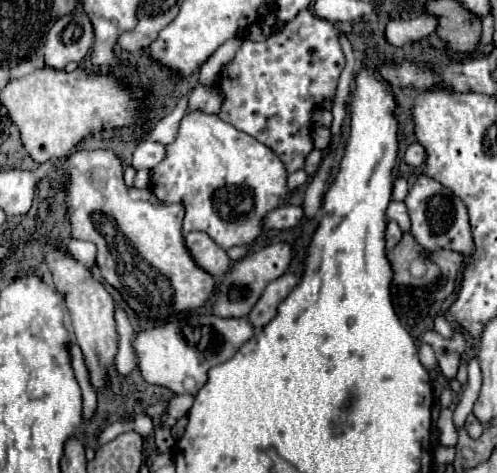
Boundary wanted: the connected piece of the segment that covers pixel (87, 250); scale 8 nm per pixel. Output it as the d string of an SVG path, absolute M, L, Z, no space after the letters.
M70 239L66 243L66 247L70 247L70 251L74 251L76 259L82 259L82 263L86 263L88 267L94 265L94 257L96 257L96 245L92 241L78 241L78 239Z

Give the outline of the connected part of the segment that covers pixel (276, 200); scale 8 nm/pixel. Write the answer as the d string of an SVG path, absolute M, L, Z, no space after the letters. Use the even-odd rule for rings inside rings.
M186 109L176 139L166 145L164 159L152 169L150 189L162 203L182 203L186 209L182 231L202 231L208 233L222 249L230 249L234 245L252 243L262 231L262 219L268 211L278 207L288 195L286 187L286 167L274 155L270 147L256 141L248 133L238 131L230 123L222 121L218 115L208 115L202 111Z

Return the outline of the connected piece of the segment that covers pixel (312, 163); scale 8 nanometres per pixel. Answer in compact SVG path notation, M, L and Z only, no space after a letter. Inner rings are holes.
M312 149L312 151L308 153L308 157L306 157L306 165L304 165L304 169L306 169L308 175L312 175L312 173L318 169L320 159L322 159L322 153L320 153L318 149Z

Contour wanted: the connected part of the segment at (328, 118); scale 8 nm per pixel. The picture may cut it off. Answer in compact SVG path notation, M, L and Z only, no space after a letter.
M324 107L314 109L312 121L314 121L314 125L326 125L326 127L328 127L328 125L332 123L332 113L330 113L330 109L324 109Z

